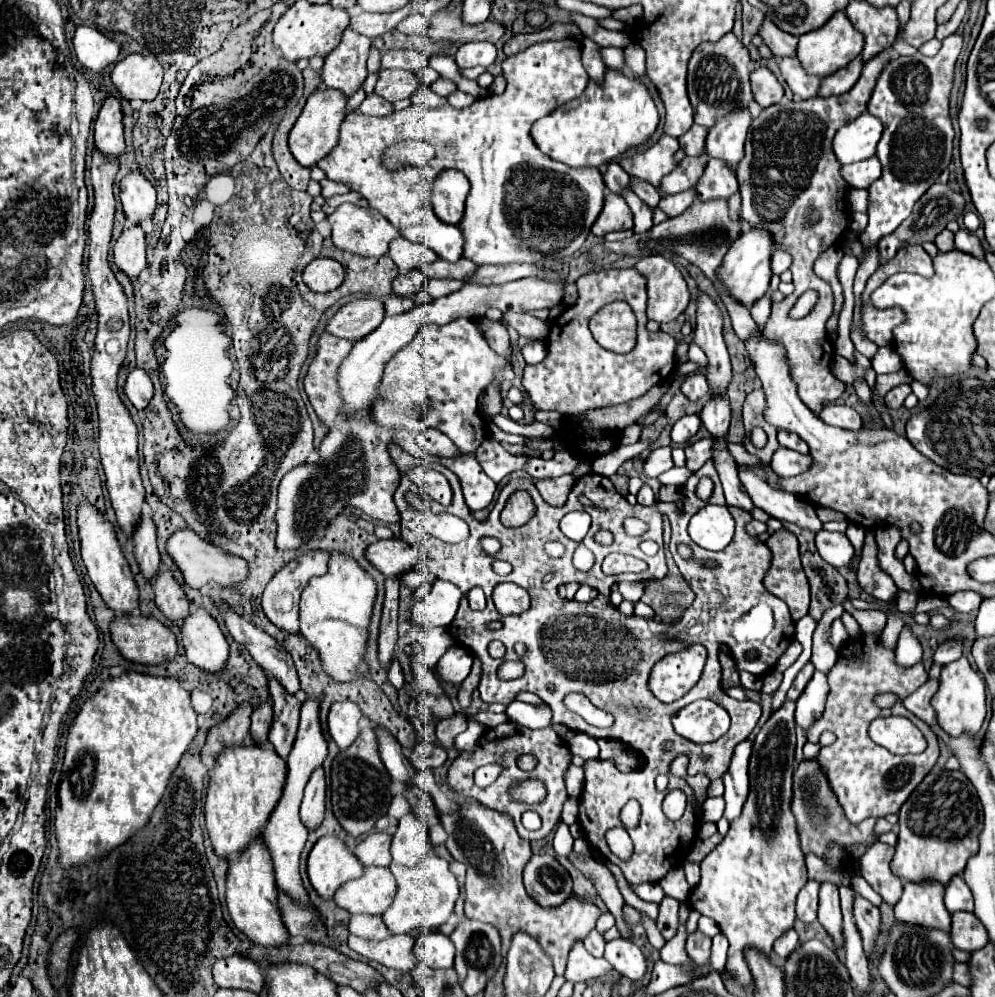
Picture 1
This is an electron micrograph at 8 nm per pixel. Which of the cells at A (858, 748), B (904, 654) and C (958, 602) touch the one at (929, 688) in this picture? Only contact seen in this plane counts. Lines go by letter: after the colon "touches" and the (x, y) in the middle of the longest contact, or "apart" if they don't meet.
A: touches (913, 712)
B: apart
C: apart

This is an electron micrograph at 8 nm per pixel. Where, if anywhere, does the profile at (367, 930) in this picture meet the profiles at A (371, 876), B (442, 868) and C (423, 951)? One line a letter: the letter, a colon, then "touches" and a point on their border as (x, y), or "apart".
A: touches (367, 914)
B: touches (386, 925)
C: apart

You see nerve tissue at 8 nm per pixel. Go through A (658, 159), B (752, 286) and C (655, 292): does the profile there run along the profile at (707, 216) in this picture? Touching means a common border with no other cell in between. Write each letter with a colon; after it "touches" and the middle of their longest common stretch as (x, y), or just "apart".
A: apart
B: touches (719, 268)
C: touches (658, 254)

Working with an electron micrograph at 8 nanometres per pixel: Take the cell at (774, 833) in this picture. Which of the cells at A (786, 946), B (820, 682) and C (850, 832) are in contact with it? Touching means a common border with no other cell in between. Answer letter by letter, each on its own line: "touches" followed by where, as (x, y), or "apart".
A: touches (777, 938)
B: touches (794, 713)
C: touches (793, 814)

